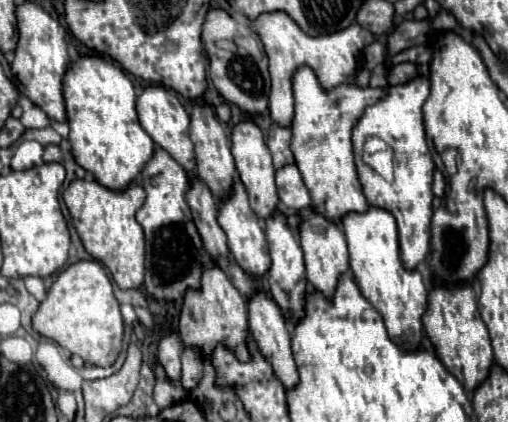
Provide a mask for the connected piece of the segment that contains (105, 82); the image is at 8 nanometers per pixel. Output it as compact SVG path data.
M85 56L71 64L63 78L69 142L75 162L91 172L99 184L121 192L129 188L153 158L155 144L141 128L135 110L135 88L127 74L101 56Z

